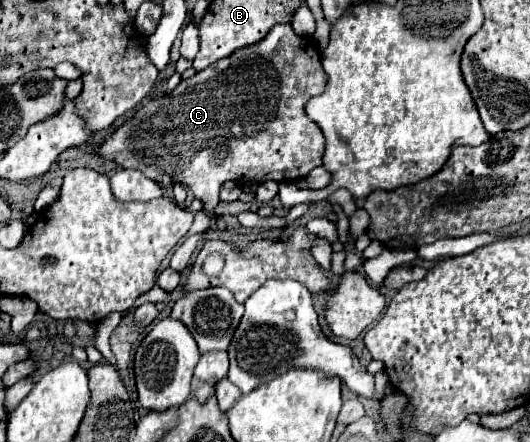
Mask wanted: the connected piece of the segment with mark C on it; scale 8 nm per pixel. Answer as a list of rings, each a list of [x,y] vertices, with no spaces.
[[[275,25],[259,43],[217,61],[215,71],[211,65],[183,79],[171,93],[145,101],[129,121],[101,141],[97,155],[115,161],[123,169],[137,169],[153,181],[183,183],[193,197],[203,199],[205,211],[213,213],[219,203],[219,189],[225,181],[239,185],[299,181],[323,163],[325,137],[319,125],[307,117],[305,105],[311,97],[321,95],[325,85],[327,73],[321,65],[317,45],[295,35],[291,25]]]

